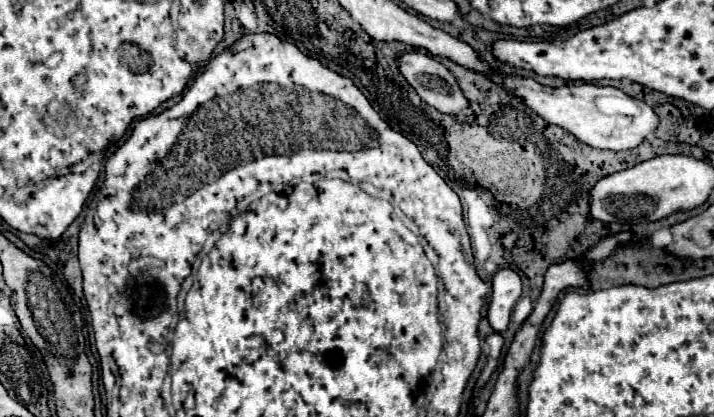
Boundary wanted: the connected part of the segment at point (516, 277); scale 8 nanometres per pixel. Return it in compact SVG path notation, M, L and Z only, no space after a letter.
M503 268L493 278L493 294L487 310L487 320L495 332L505 332L511 322L517 300L521 298L523 282L521 272L515 268Z

